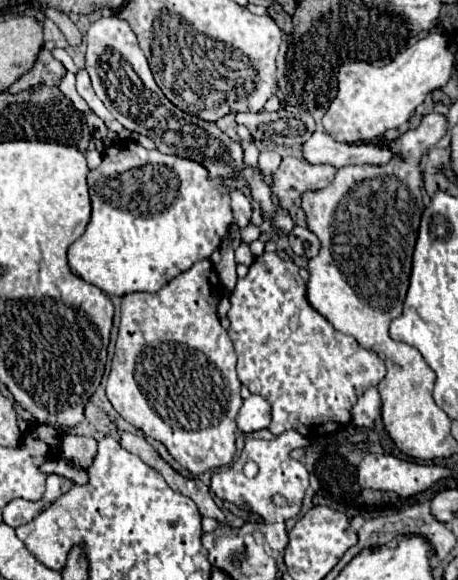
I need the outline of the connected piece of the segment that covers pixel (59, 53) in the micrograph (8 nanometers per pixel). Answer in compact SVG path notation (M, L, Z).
M54 48L54 50L52 50L52 56L54 56L58 62L62 62L62 64L64 64L64 68L66 68L68 72L74 72L74 74L76 74L76 70L78 70L78 68L74 66L74 62L72 62L72 58L68 56L68 52L66 52L66 50L62 50L62 48Z

